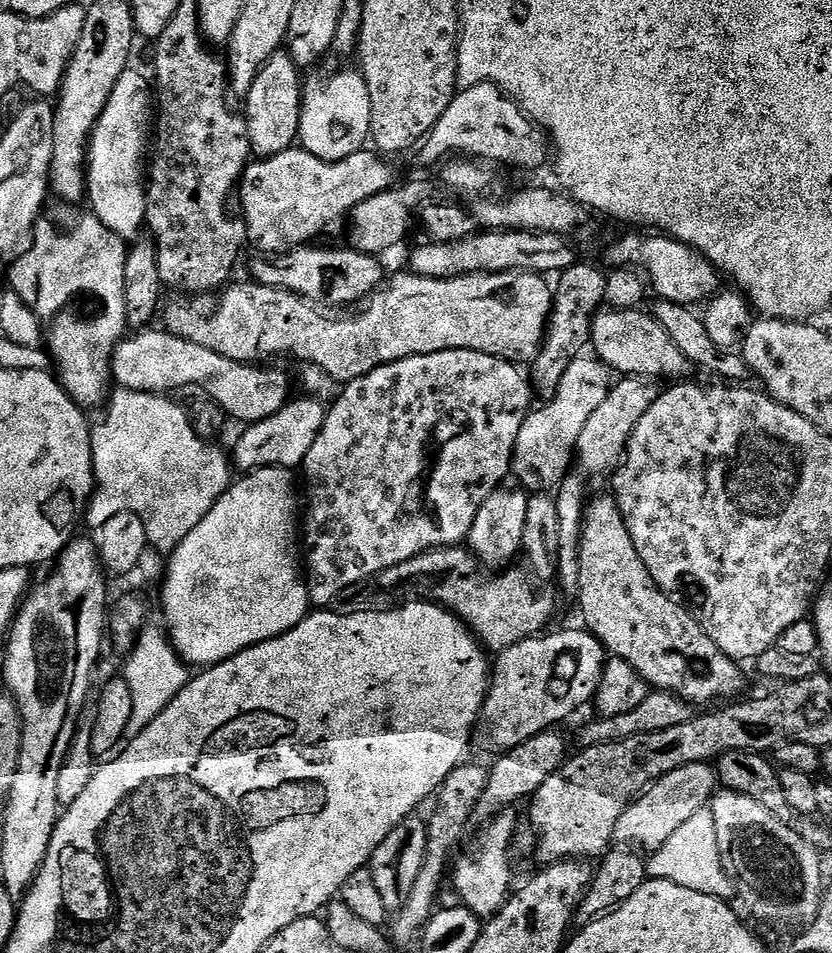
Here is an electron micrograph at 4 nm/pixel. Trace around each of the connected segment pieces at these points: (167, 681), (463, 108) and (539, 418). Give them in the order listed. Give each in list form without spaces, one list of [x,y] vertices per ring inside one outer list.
[[[154,622],[147,625],[140,634],[136,649],[127,657],[128,665],[122,671],[133,694],[133,713],[128,726],[128,732],[132,734],[146,730],[146,726],[150,726],[150,722],[154,722],[154,718],[170,706],[172,699],[188,685],[190,679],[189,665],[180,659],[165,629],[161,625],[160,628]]]
[[[490,83],[475,84],[457,91],[456,97],[446,106],[446,114],[438,118],[432,133],[424,137],[419,145],[420,160],[424,164],[443,165],[449,158],[468,157],[486,160],[493,165],[509,164],[512,168],[540,168],[550,160],[550,140],[540,125],[524,112],[511,95],[505,94],[497,85]]]
[[[581,356],[570,364],[570,367],[562,376],[558,390],[546,406],[531,411],[522,424],[522,430],[518,434],[518,442],[515,443],[515,454],[512,456],[512,474],[522,482],[523,487],[530,492],[550,492],[557,489],[571,471],[577,440],[582,429],[586,426],[590,415],[598,410],[599,404],[608,395],[612,385],[612,372],[606,364],[597,357]]]

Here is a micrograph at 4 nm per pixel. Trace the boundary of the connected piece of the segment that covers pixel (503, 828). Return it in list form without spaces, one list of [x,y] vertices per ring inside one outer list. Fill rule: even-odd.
[[[505,810],[487,825],[480,841],[455,863],[450,880],[456,883],[459,903],[472,911],[475,916],[491,918],[499,912],[513,891],[512,885],[512,839],[516,836],[515,811]]]

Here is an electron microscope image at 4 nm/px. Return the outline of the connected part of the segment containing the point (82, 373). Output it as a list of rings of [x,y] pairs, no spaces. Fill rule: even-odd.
[[[80,206],[60,207],[64,208],[53,210],[52,220],[41,218],[36,223],[32,245],[26,254],[15,257],[10,288],[34,309],[36,316],[46,322],[50,329],[46,336],[46,348],[54,361],[60,385],[75,404],[91,410],[100,403],[101,407],[113,391],[112,356],[130,328],[126,314],[126,258],[129,245],[125,237],[111,232],[95,212],[83,212]]]

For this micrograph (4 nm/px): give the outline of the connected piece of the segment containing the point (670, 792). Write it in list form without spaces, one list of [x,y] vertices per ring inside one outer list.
[[[711,763],[682,766],[661,780],[657,780],[651,788],[640,793],[618,818],[618,826],[614,837],[620,846],[631,846],[636,850],[655,850],[661,848],[670,837],[689,818],[694,818],[698,810],[709,807],[710,801],[718,788],[718,772]]]

